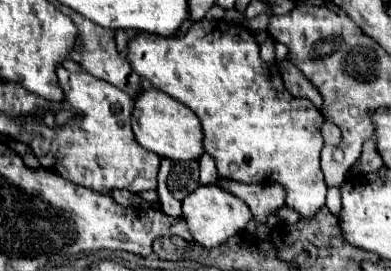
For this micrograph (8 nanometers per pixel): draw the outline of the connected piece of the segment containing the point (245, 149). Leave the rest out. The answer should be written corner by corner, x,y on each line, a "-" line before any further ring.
201,19
189,27
183,37
159,37
139,33
129,41
129,63
155,89
165,91
173,99
195,111
205,133
205,151
215,159
221,179
239,183
281,183
287,187
287,207
295,209
303,219
313,217
325,205
327,185
319,167
323,147
321,111
303,97
293,97
281,79
277,63
265,63
259,57
259,43
253,33
243,27
213,25

